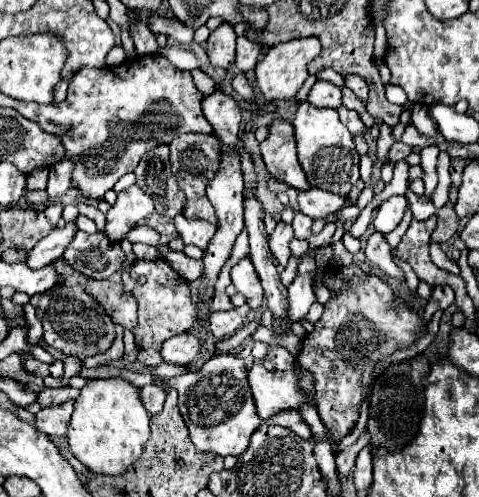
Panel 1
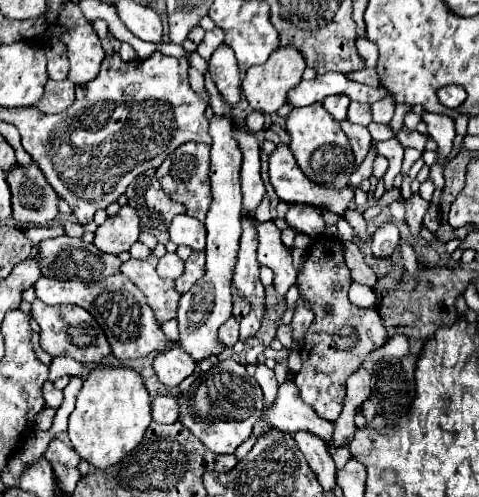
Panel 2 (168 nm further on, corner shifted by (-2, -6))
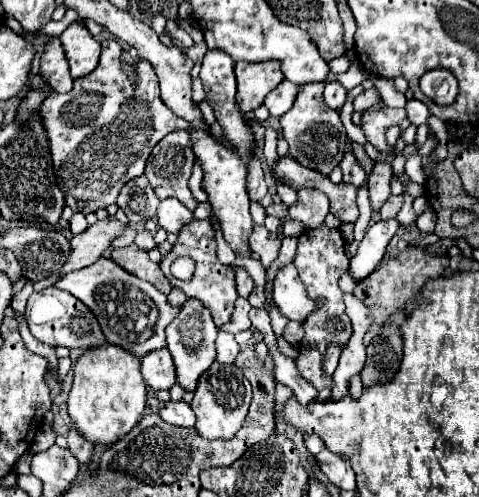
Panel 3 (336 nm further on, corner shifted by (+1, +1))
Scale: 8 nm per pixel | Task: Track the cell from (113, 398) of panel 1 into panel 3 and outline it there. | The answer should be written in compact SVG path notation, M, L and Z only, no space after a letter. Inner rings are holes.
M115 344L89 348L75 362L67 408L75 428L93 444L113 444L141 420L145 408L145 380L139 368L141 360L123 348L115 348Z

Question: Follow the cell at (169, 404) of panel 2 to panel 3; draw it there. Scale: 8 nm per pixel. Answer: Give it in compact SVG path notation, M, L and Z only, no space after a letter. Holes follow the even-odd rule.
M167 402L159 416L169 422L169 424L175 424L175 426L185 426L185 428L193 428L195 426L195 414L191 410L191 406L187 402Z

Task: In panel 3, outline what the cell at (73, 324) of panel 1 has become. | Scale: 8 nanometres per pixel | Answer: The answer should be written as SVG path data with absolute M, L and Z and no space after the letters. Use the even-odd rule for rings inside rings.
M55 286L45 288L41 292L33 292L29 296L25 318L29 322L31 334L49 346L67 346L67 348L89 350L89 348L101 346L105 342L105 336L99 328L95 314L81 300L77 300L69 292L63 292Z

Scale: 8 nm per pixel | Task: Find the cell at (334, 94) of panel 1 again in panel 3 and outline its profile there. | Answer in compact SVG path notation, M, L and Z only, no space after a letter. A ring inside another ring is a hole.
M327 82L325 84L325 104L339 110L345 104L347 90L343 88L341 82Z

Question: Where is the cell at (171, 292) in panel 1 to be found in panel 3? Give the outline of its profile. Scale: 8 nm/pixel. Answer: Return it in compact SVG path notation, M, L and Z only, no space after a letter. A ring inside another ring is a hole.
M135 244L127 246L127 248L117 248L111 252L111 260L115 260L121 268L125 268L127 272L135 274L137 278L143 278L147 282L151 282L155 288L159 288L163 294L169 294L171 284L169 280L163 276L159 264L151 262L147 252L137 248Z

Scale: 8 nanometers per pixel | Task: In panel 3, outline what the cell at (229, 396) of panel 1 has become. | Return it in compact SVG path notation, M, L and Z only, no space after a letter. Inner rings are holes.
M213 362L213 366L199 378L199 386L191 400L191 408L197 416L195 430L209 440L233 438L247 416L249 404L251 404L251 384L243 378L241 370L235 364Z

